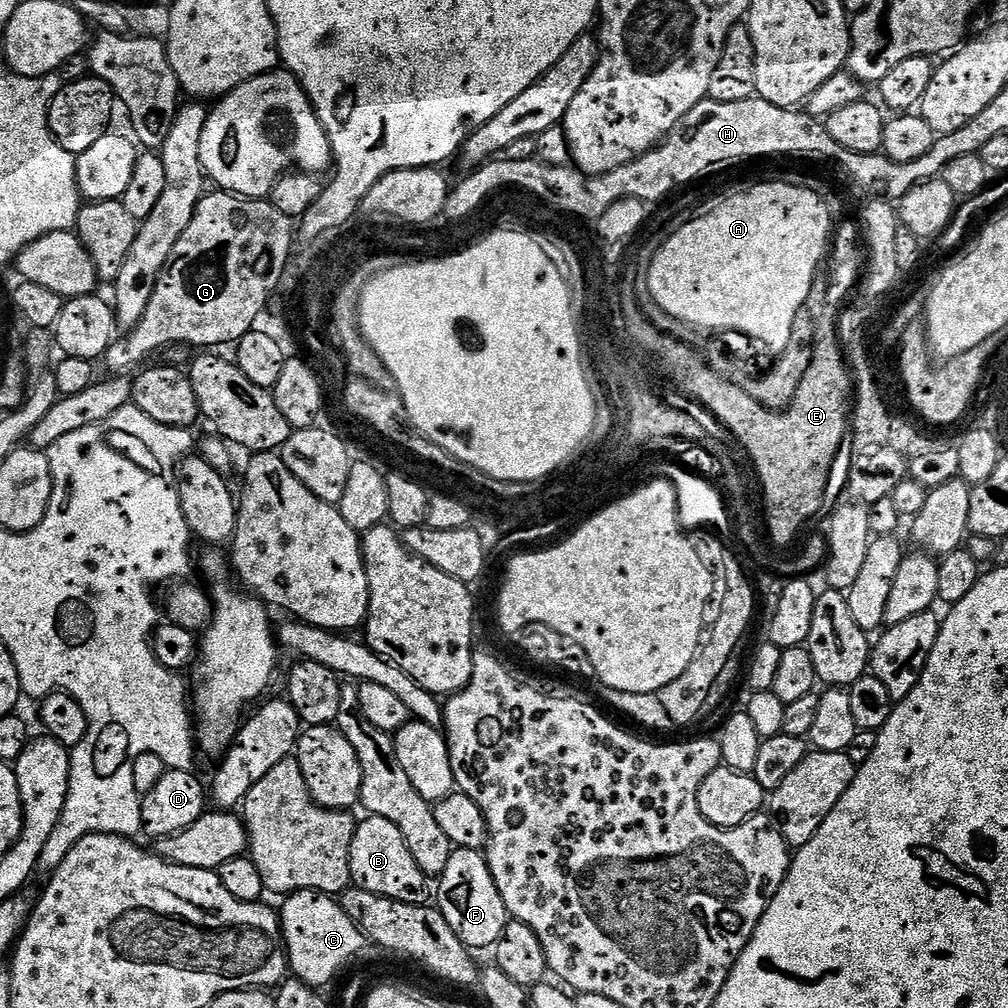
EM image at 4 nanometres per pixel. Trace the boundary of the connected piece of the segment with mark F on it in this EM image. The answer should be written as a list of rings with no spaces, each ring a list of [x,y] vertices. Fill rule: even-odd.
[[[456,848],[450,854],[450,862],[446,862],[446,870],[438,877],[437,886],[434,888],[434,904],[440,909],[440,913],[450,922],[450,930],[458,934],[458,938],[470,950],[476,948],[491,949],[498,942],[502,930],[510,919],[506,906],[502,902],[502,894],[498,894],[498,886],[494,886],[494,878],[490,874],[487,855],[481,850],[469,848]]]

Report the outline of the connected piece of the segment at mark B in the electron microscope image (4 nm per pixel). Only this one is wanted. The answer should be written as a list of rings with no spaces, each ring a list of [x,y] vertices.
[[[365,815],[363,819],[357,823],[356,833],[350,842],[352,884],[362,890],[370,890],[370,894],[375,896],[390,898],[403,904],[428,904],[430,900],[429,877],[424,876],[422,870],[418,870],[418,862],[414,862],[414,854],[410,854],[410,846],[406,846],[406,838],[402,838],[402,830],[398,830],[394,822],[386,822],[386,818]]]

